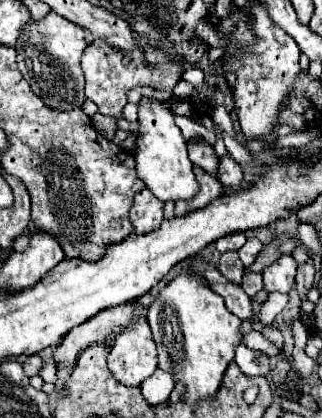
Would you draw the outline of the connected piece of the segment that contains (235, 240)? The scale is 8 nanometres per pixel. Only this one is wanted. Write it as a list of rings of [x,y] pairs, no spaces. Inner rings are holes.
[[[230,233],[230,235],[224,235],[224,237],[220,237],[216,241],[216,249],[220,253],[224,253],[228,249],[236,249],[238,251],[244,243],[246,243],[246,235],[244,233]]]

